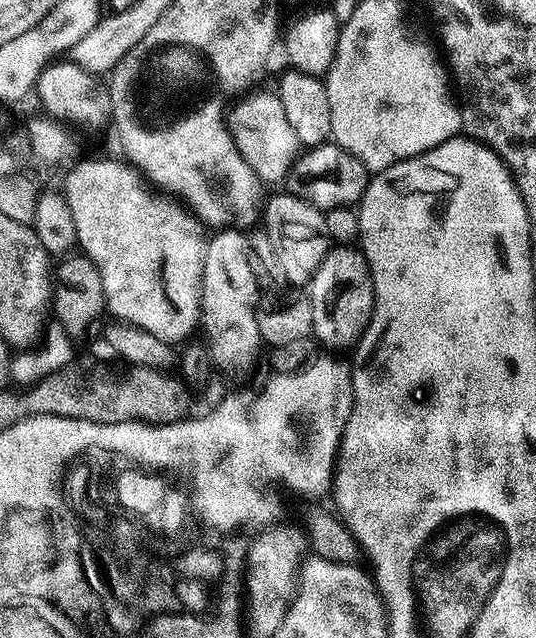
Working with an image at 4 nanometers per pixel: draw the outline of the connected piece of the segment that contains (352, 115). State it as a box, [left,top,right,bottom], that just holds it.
[324,19,462,174]

